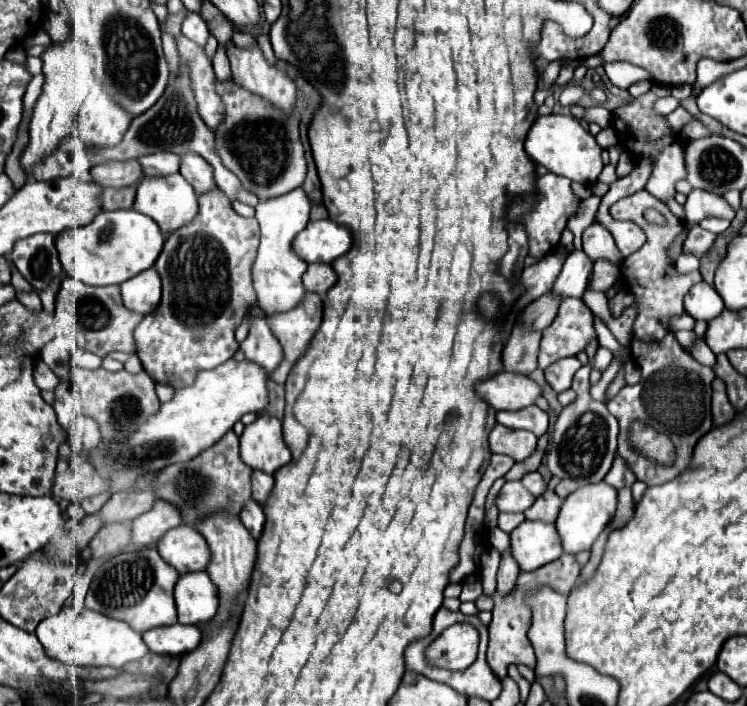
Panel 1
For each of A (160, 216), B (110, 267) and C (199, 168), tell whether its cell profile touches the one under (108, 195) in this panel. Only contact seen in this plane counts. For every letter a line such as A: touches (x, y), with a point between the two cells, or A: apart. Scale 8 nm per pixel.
A: touches (134, 196)
B: touches (116, 209)
C: apart

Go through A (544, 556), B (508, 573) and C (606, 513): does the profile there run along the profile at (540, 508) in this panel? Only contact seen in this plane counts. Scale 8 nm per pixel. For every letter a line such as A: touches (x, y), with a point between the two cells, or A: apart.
A: touches (540, 520)
B: apart
C: touches (559, 511)

